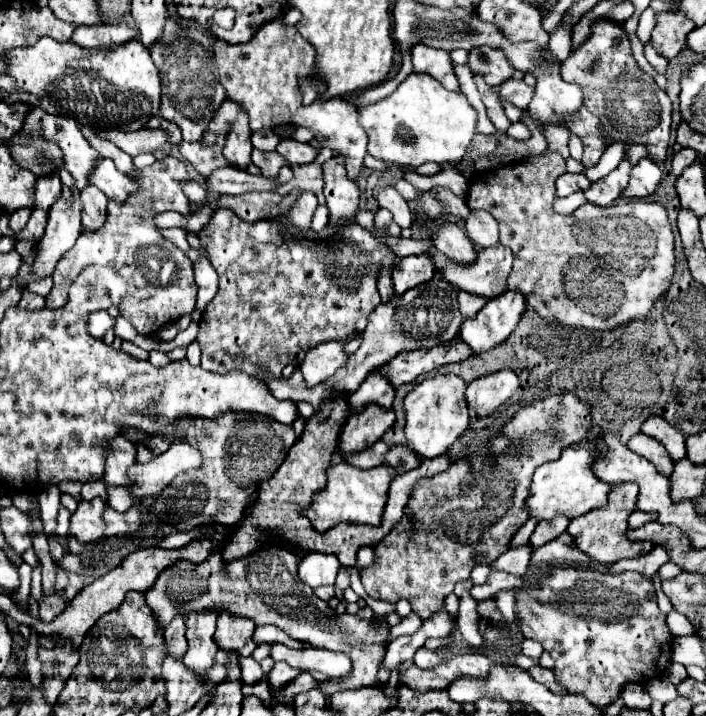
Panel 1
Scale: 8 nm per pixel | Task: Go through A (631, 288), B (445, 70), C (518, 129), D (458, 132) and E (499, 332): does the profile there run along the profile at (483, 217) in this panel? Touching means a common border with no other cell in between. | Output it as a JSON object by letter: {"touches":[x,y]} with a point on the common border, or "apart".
{"A":{"touches":[494,219]},"B":"apart","C":"apart","D":"apart","E":"apart"}

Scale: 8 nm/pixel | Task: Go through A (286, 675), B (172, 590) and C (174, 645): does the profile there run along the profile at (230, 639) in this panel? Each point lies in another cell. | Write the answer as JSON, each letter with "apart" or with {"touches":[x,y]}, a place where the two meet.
{"A":"apart","B":{"touches":[238,617]},"C":"apart"}

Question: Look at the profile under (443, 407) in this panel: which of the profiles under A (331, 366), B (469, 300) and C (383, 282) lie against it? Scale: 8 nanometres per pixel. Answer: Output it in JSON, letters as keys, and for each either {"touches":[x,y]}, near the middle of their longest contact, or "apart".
{"A":"apart","B":"apart","C":"apart"}

